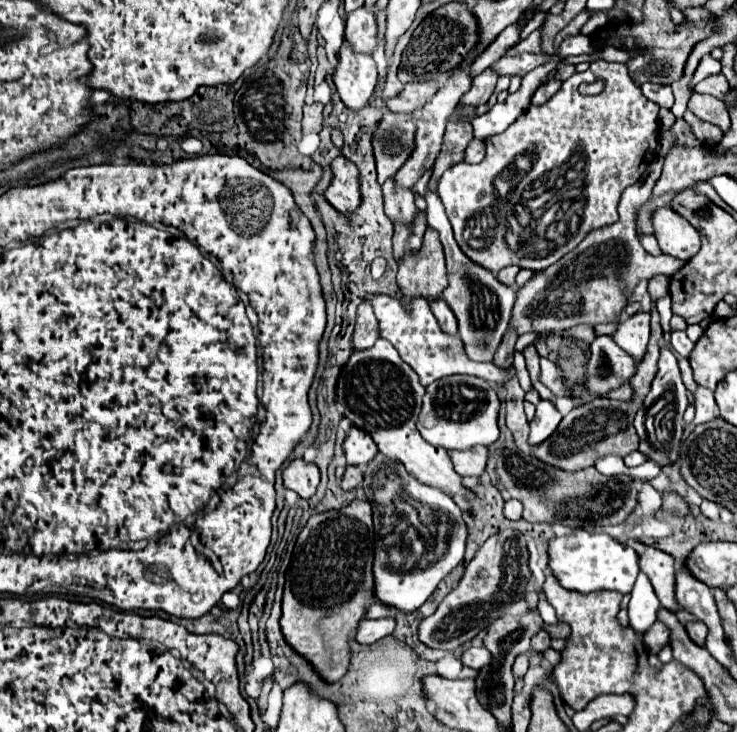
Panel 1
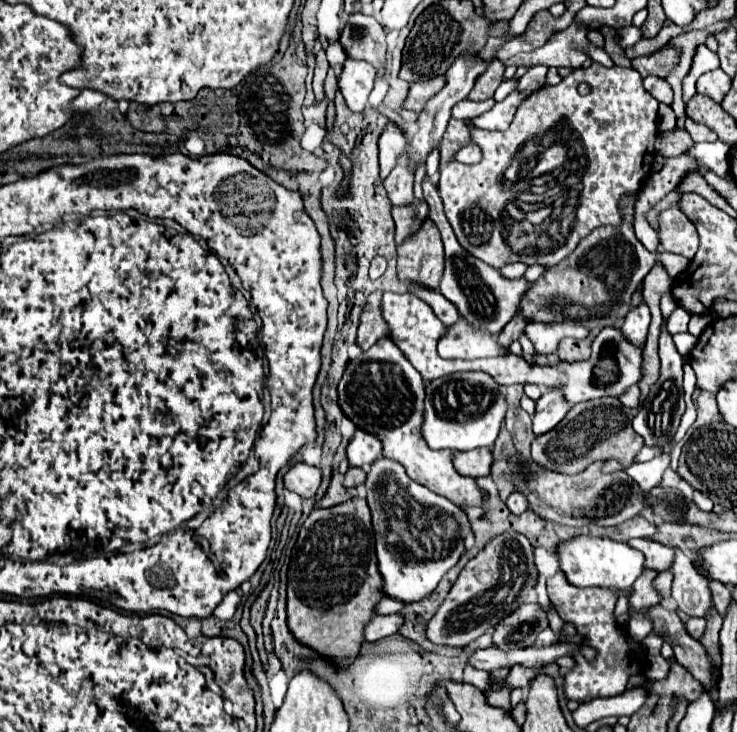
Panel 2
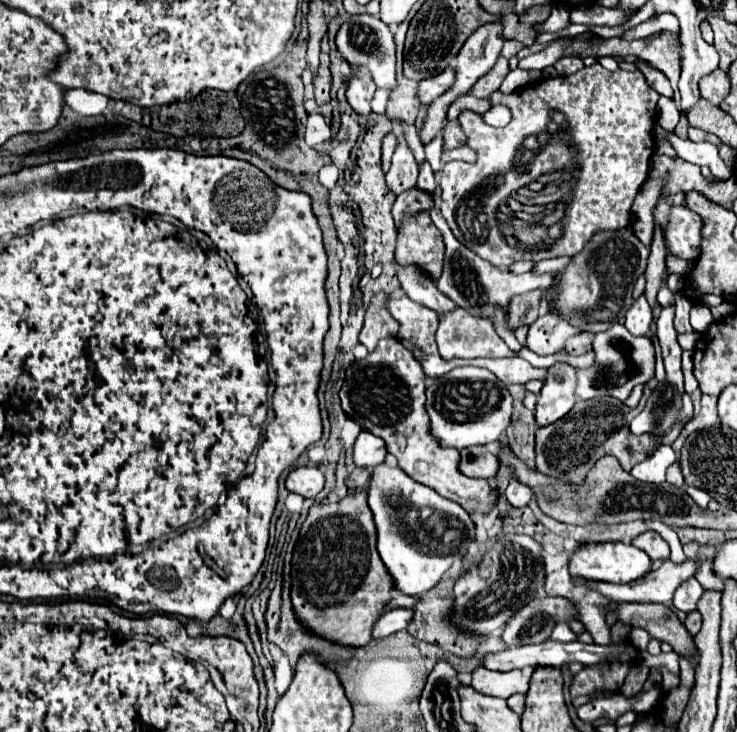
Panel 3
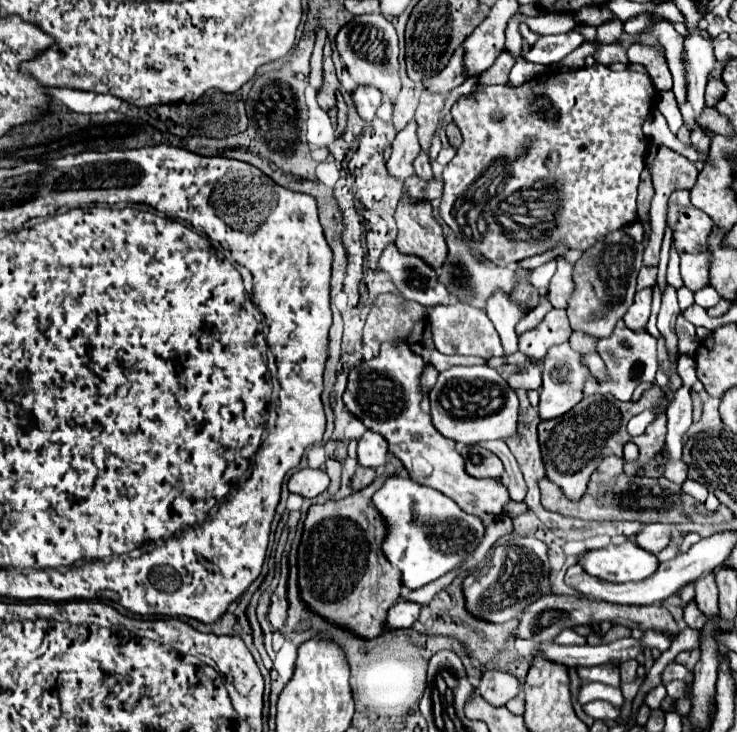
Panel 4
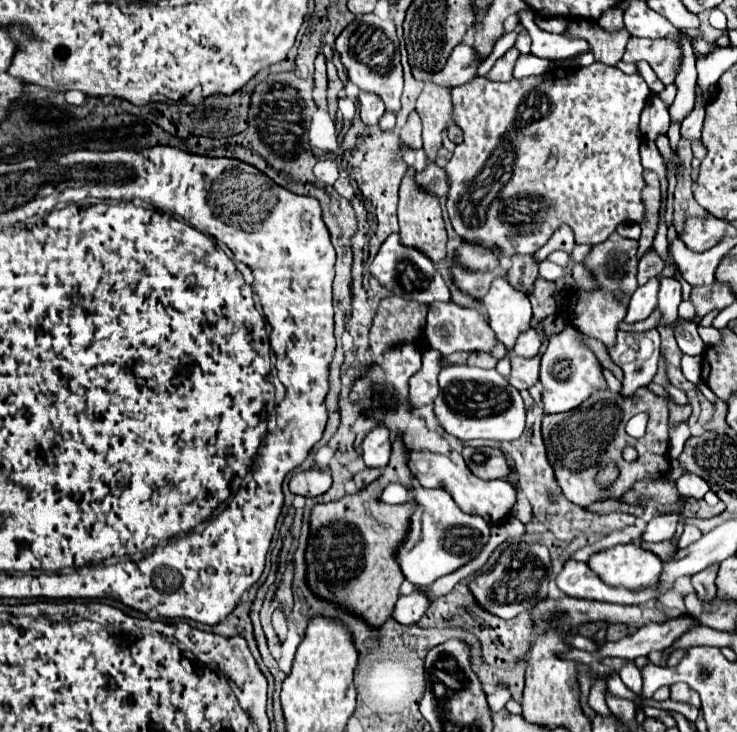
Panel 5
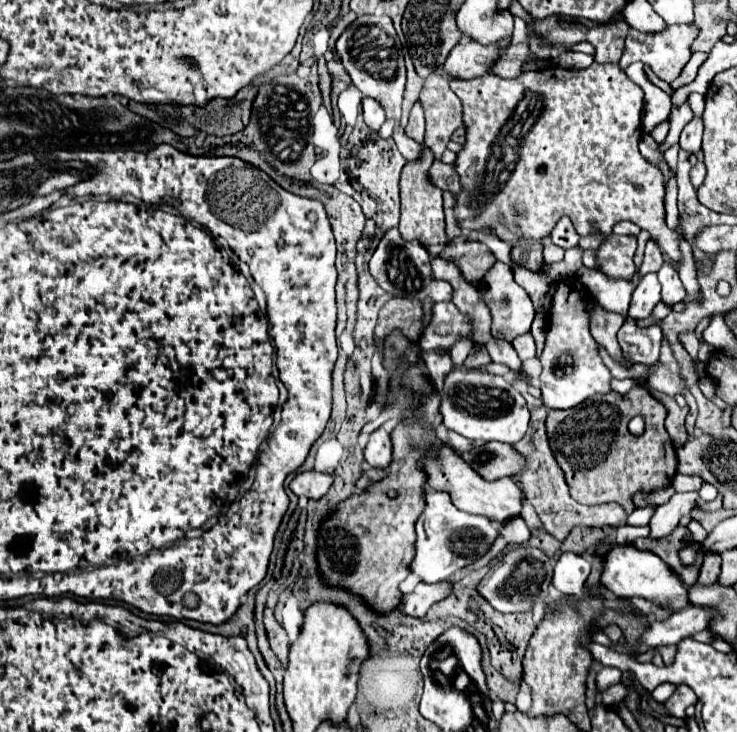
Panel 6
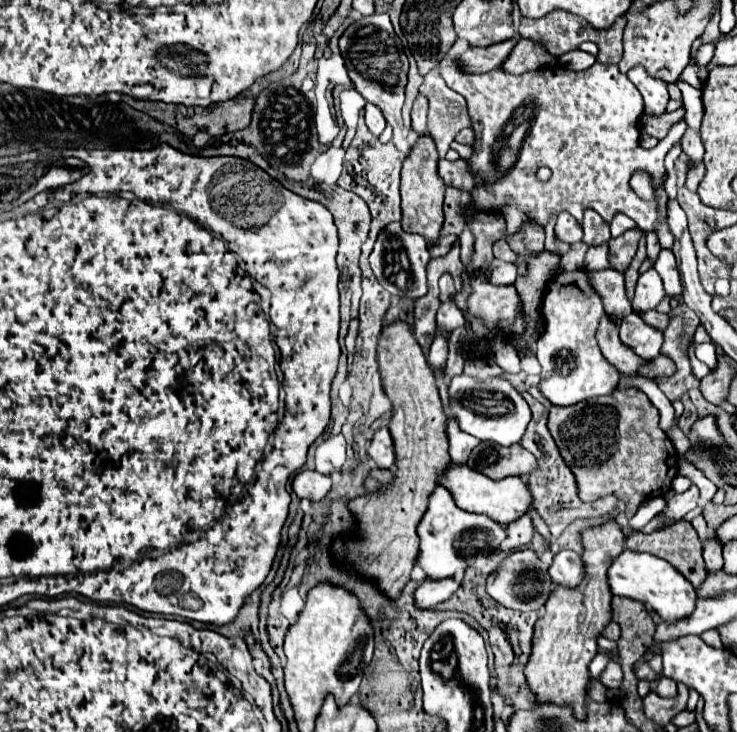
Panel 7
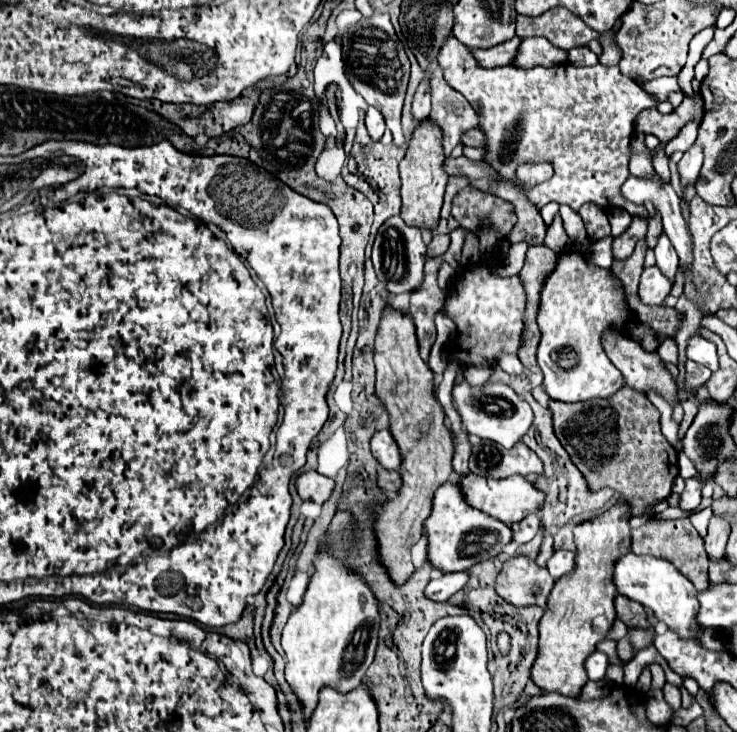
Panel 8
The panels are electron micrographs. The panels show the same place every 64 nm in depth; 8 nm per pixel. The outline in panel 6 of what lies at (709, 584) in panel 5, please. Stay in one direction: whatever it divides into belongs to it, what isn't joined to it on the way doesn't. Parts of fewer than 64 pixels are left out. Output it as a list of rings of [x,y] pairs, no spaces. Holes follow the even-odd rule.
[[[706,552],[698,584],[712,584],[714,580],[718,580],[718,576],[720,576],[720,556],[716,552]]]

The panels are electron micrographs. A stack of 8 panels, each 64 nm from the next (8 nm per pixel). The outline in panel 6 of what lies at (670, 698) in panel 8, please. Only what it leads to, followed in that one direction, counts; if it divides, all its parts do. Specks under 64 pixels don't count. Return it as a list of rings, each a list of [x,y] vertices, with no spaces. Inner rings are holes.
[[[664,682],[664,684],[660,684],[658,688],[654,688],[652,698],[654,698],[656,702],[666,702],[666,700],[668,700],[668,698],[674,694],[674,690],[676,690],[676,686],[674,686],[674,684]]]

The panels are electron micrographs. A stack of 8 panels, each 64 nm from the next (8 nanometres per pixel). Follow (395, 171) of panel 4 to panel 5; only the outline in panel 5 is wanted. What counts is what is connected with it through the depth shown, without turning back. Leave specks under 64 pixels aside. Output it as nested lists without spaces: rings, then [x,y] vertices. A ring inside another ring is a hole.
[[[416,110],[408,116],[408,122],[402,128],[402,132],[400,132],[400,140],[404,144],[412,146],[412,148],[420,148],[422,146],[422,120],[420,120]]]

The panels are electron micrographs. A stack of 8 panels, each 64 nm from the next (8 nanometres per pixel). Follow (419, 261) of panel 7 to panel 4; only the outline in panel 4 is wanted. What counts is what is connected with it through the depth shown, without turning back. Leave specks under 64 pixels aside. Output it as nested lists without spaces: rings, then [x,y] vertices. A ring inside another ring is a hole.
[[[388,244],[378,260],[378,268],[374,270],[390,276],[396,290],[406,298],[420,302],[422,306],[432,308],[434,304],[448,304],[450,292],[440,282],[438,274],[432,266],[428,266],[418,256],[402,254],[396,244]]]

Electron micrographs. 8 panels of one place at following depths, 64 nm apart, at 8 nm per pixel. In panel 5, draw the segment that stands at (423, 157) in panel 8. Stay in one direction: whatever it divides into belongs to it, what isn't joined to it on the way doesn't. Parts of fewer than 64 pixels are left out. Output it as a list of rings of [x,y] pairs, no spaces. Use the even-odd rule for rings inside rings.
[[[408,168],[402,184],[400,184],[400,204],[398,204],[398,222],[400,222],[400,240],[402,244],[414,246],[420,252],[424,252],[434,264],[446,256],[446,230],[444,230],[444,218],[440,208],[440,198],[432,192],[426,192],[420,188],[414,180],[416,170]]]

